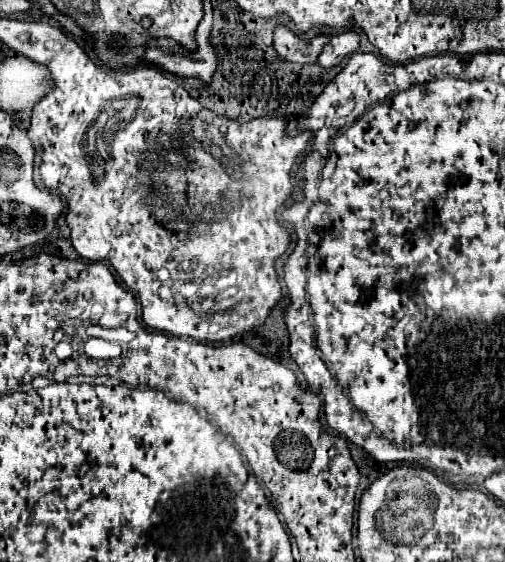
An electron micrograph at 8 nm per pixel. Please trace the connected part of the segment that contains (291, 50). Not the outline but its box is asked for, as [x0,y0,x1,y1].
[273,27,329,65]

